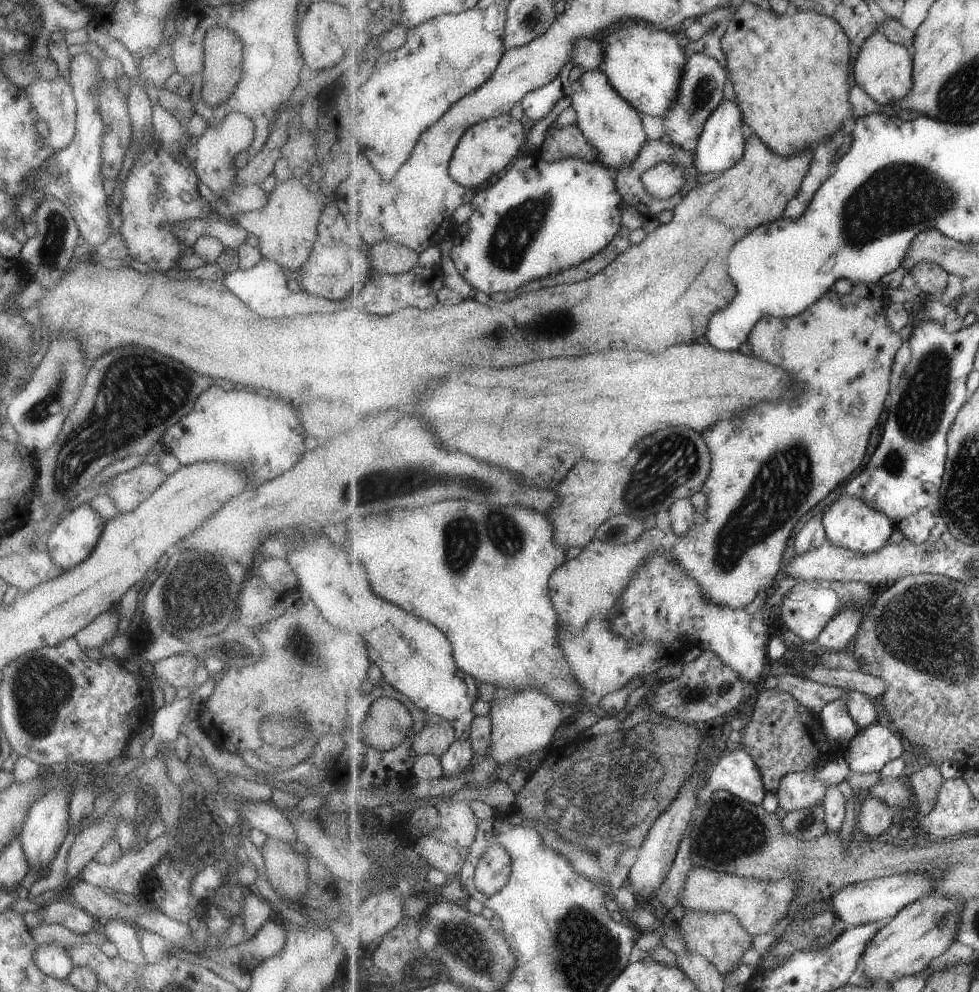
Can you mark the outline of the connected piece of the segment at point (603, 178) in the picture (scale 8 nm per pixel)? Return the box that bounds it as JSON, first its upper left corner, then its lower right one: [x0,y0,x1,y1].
[452,151,625,295]

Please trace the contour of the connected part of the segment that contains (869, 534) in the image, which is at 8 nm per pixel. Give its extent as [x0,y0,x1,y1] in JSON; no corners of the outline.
[824,495,897,553]

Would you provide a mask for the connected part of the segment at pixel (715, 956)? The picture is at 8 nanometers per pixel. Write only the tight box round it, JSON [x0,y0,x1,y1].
[681,909,755,976]

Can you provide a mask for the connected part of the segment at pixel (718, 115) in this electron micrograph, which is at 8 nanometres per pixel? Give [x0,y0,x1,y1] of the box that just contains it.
[695,100,749,174]

